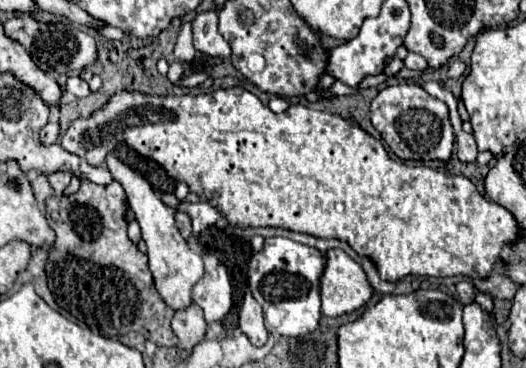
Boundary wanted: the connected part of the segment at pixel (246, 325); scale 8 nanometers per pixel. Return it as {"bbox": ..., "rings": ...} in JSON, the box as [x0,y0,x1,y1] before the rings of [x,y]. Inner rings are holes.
{"bbox":[239,290,269,346],"rings":[[[249,290],[245,292],[245,300],[239,310],[239,328],[255,346],[263,346],[269,336],[265,330],[265,324],[263,324],[263,310],[255,302],[255,298],[251,296]]]}

